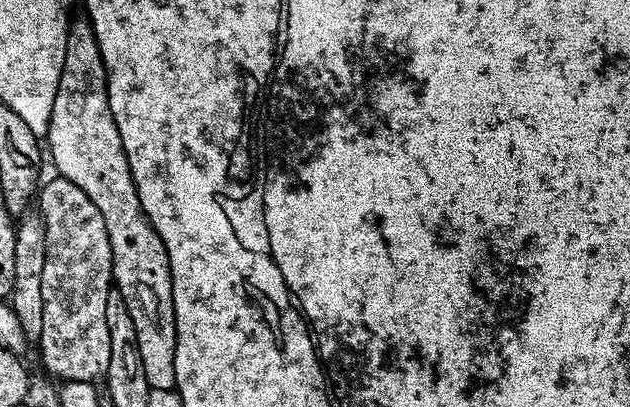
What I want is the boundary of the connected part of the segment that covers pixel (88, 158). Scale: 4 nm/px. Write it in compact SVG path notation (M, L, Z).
M84 16L73 17L68 24L66 60L62 64L58 92L54 96L54 108L46 135L46 150L47 153L48 150L52 153L52 162L56 165L55 173L59 177L70 180L70 184L78 184L78 188L82 188L82 192L86 192L86 196L94 200L94 208L102 212L102 220L106 220L106 232L110 236L110 252L112 253L112 280L130 312L130 320L134 320L134 328L138 332L138 352L149 387L153 390L175 390L176 317L172 299L170 260L158 232L148 223L148 217L144 214L142 204L138 200L130 164L122 148L122 136L118 136L118 124L114 124L114 116L110 112L108 73L102 60L102 52L98 48L94 28Z

